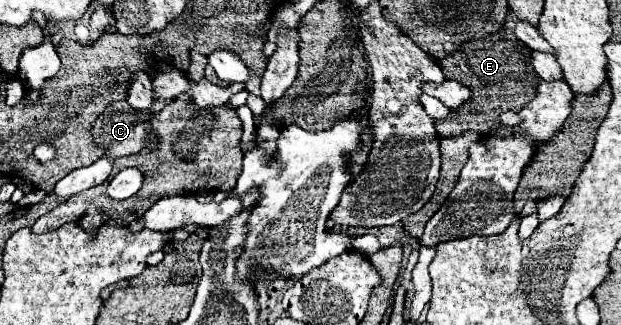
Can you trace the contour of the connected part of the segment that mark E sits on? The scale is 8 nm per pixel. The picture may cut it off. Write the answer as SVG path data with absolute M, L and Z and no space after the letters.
M502 28L488 38L466 42L456 54L448 54L448 58L440 62L440 68L446 78L460 82L472 92L470 100L466 100L456 110L456 114L434 120L434 128L440 138L460 136L470 130L482 136L490 134L500 126L500 114L520 112L536 96L534 92L540 82L540 76L532 70L530 64L530 48L524 46L524 42L520 42L510 28Z

